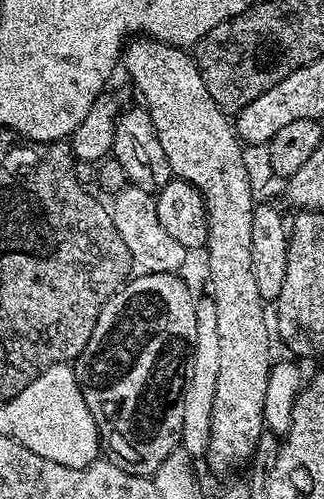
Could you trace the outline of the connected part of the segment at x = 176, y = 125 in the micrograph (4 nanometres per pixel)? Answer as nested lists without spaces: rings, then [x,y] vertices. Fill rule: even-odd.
[[[138,38],[125,49],[124,68],[125,64],[131,82],[146,99],[144,107],[150,113],[156,138],[160,138],[160,146],[168,158],[171,173],[177,179],[187,180],[189,184],[197,186],[206,203],[208,238],[204,255],[210,267],[210,288],[214,291],[212,299],[216,310],[216,327],[220,333],[220,370],[216,374],[216,398],[212,398],[212,430],[204,460],[210,463],[214,472],[234,472],[253,458],[258,448],[258,439],[264,433],[264,398],[268,394],[268,378],[272,367],[272,328],[266,325],[267,305],[260,298],[260,289],[256,287],[256,274],[252,274],[252,214],[256,199],[254,188],[250,185],[250,168],[242,153],[244,144],[231,117],[220,106],[216,106],[212,94],[208,94],[208,86],[204,86],[198,62],[185,47]]]

